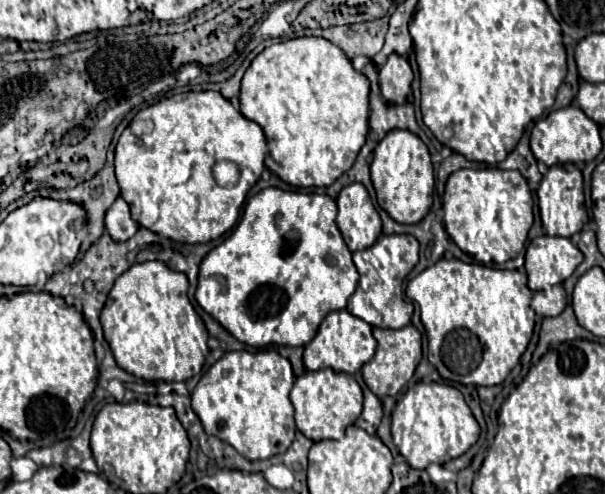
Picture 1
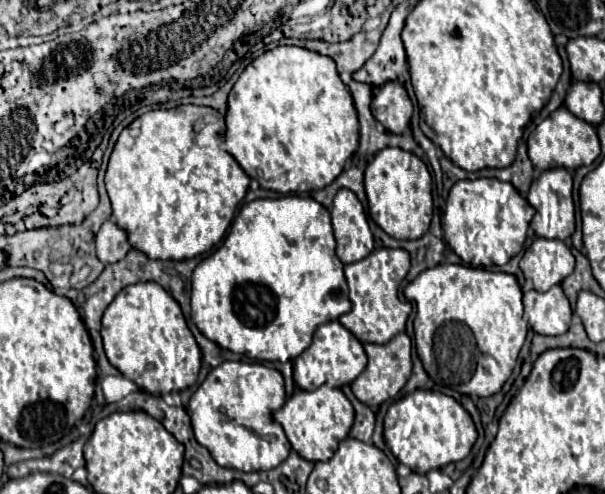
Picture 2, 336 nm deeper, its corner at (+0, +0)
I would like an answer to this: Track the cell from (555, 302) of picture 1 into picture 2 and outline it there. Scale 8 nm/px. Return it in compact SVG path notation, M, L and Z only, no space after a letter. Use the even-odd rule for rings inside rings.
M554 285L546 293L538 293L534 289L524 293L524 315L534 333L562 335L568 331L572 308L562 287Z

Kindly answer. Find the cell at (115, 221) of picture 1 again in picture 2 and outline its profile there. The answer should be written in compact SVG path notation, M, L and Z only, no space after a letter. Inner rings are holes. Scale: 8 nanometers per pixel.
M112 219L104 221L104 225L100 227L100 231L96 235L96 255L98 255L98 259L104 265L116 263L116 261L124 259L130 249L132 247L128 243L126 231L120 229Z

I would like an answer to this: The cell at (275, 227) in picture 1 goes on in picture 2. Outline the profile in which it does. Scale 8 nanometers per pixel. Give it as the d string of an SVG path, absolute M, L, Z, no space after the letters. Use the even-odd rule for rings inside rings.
M278 197L278 199L256 199L256 201L246 203L240 209L240 213L236 215L224 243L210 257L206 257L192 273L192 291L190 291L190 297L192 297L192 315L190 315L192 323L200 329L200 333L204 337L214 341L216 345L220 345L220 347L224 347L232 353L246 355L248 359L280 361L280 363L296 359L312 343L312 335L314 335L318 325L324 325L328 321L338 319L340 315L348 313L350 307L352 307L352 303L348 299L348 285L346 285L344 271L342 271L344 265L336 257L334 247L336 247L336 241L334 241L334 235L332 235L330 213L320 203L316 203L312 197Z

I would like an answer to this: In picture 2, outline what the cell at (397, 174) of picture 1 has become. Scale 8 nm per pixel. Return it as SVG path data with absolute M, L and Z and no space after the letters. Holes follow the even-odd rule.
M386 147L376 153L364 171L368 213L394 239L420 239L432 219L432 177L422 159L398 147Z

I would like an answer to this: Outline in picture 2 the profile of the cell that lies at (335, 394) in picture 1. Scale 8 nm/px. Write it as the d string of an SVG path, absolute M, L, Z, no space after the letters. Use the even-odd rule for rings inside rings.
M322 385L316 391L296 391L276 413L276 421L284 427L292 449L302 459L318 463L328 461L336 453L338 443L348 437L354 421L354 409L340 389Z

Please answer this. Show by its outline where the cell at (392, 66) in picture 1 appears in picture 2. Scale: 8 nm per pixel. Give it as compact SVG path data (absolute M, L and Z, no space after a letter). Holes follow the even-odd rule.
M386 83L376 89L372 115L390 133L404 133L412 117L412 101L400 83Z

